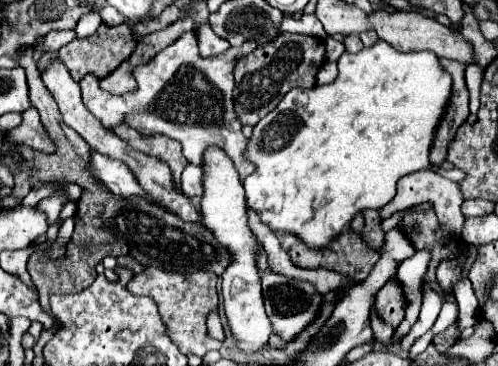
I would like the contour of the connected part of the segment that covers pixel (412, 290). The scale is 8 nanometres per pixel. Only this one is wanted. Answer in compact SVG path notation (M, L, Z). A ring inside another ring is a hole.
M427 249L416 252L412 257L405 259L397 271L407 306L405 306L405 317L394 333L394 341L400 341L408 334L412 325L417 321L422 305L420 291L421 280L426 274L430 262L430 252Z

